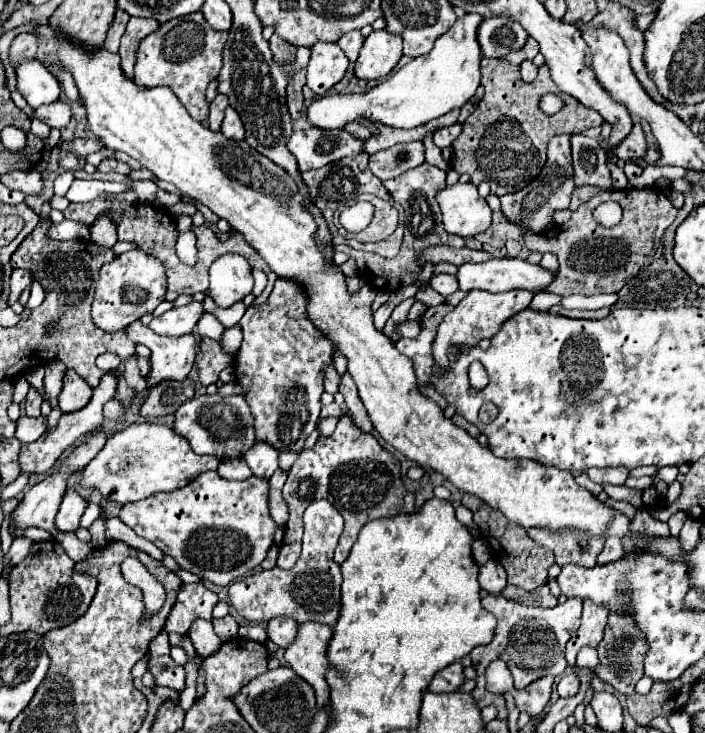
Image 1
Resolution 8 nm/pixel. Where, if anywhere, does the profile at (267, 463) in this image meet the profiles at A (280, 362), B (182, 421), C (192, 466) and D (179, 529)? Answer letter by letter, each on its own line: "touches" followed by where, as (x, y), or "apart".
A: touches (270, 445)
B: touches (249, 449)
C: apart
D: touches (259, 477)

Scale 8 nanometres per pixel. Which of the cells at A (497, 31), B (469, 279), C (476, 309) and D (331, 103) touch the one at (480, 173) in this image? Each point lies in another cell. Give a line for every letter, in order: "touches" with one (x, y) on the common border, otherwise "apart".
A: touches (493, 57)
B: apart
C: apart
D: touches (480, 70)

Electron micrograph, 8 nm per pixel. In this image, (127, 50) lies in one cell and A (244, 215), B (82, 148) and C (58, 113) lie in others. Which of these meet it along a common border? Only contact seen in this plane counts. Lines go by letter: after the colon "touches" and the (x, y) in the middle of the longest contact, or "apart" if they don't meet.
A: touches (121, 69)
B: apart
C: apart

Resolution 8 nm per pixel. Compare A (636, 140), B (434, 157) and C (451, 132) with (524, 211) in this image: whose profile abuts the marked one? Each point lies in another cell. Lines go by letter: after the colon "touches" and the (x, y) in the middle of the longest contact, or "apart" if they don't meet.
A: apart
B: apart
C: apart

